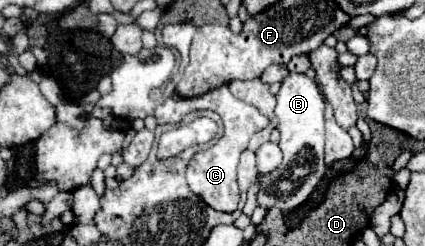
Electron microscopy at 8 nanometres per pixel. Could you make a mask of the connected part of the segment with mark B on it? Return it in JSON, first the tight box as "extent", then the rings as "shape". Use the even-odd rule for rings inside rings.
{"extent":[258,73,326,211],"shape":[[[290,73],[288,77],[282,79],[282,87],[280,87],[276,99],[278,99],[276,117],[278,117],[278,131],[280,131],[280,149],[284,153],[284,161],[274,173],[270,173],[262,179],[258,205],[266,207],[266,209],[278,207],[278,209],[290,211],[308,199],[308,195],[314,191],[314,187],[320,183],[320,179],[326,173],[326,165],[324,165],[324,99],[316,87],[316,83],[300,73]]]}

